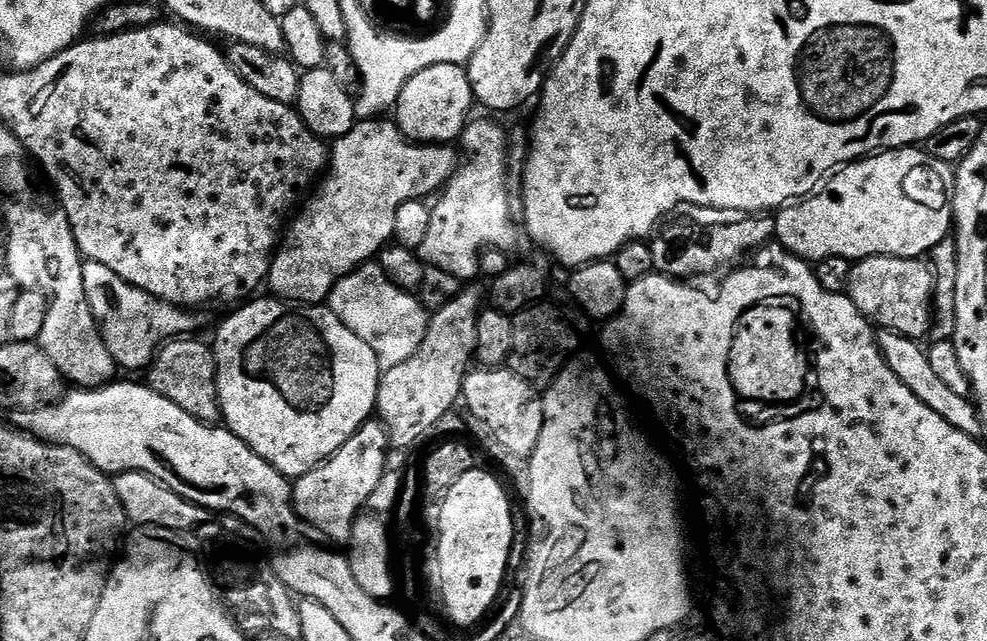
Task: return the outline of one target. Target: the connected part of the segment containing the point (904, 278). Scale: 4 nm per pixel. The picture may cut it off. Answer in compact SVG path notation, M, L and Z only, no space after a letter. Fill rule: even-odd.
M871 256L865 260L858 260L853 263L850 270L850 278L848 279L848 286L846 294L854 302L854 306L858 306L858 310L863 314L868 321L870 321L877 329L887 330L889 332L897 332L903 336L909 336L911 340L920 342L923 341L923 336L927 337L932 330L932 322L934 319L934 293L938 288L938 281L934 275L933 265L927 259L921 258L919 260L911 260L910 258L894 258L893 256Z

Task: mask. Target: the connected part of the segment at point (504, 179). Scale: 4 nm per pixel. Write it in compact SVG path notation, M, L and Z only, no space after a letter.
M469 119L464 125L464 152L451 180L441 191L438 202L431 207L429 231L418 254L432 265L458 279L468 282L480 272L480 255L486 247L512 252L520 240L521 229L514 224L508 188L509 133L492 120Z

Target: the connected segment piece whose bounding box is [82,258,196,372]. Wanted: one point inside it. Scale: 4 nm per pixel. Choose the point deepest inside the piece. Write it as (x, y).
(133, 322)

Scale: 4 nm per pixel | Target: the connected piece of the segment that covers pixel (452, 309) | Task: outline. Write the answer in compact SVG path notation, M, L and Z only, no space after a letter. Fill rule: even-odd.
M476 284L461 287L464 289L457 296L431 313L426 338L414 350L414 358L406 358L406 362L381 375L375 415L388 431L388 443L393 449L414 447L432 431L435 433L443 416L457 407L464 391L464 377L476 354L476 327L482 311L480 288Z

